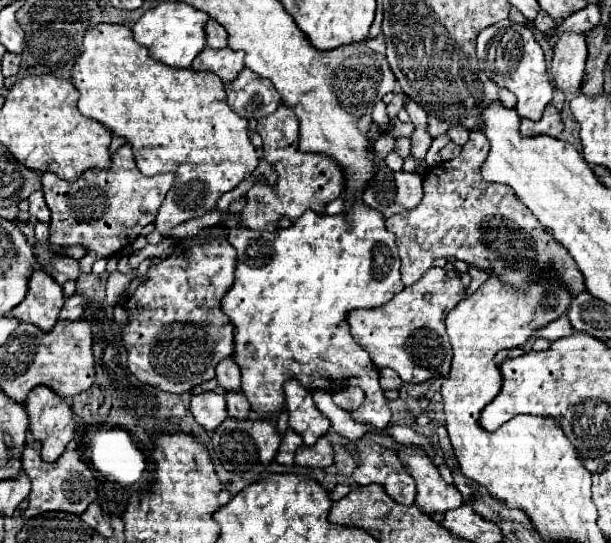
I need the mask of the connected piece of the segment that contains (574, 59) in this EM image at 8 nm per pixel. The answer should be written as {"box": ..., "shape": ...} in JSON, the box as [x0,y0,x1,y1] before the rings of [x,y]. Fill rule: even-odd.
{"box":[550,33,586,95],"shape":[[[562,33],[556,41],[550,71],[564,95],[580,95],[586,55],[586,33]]]}

